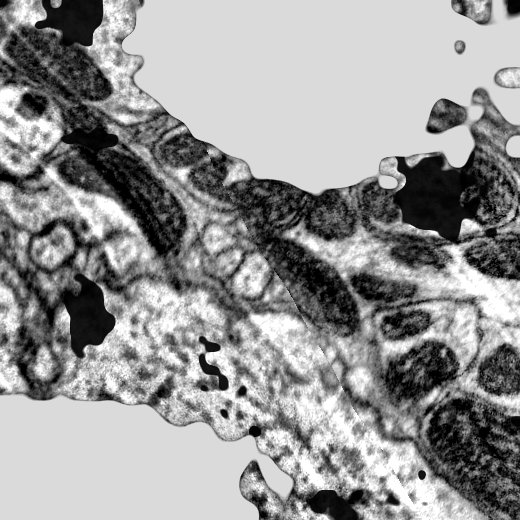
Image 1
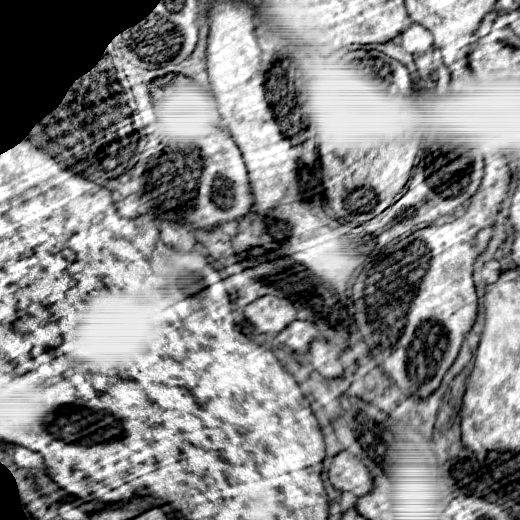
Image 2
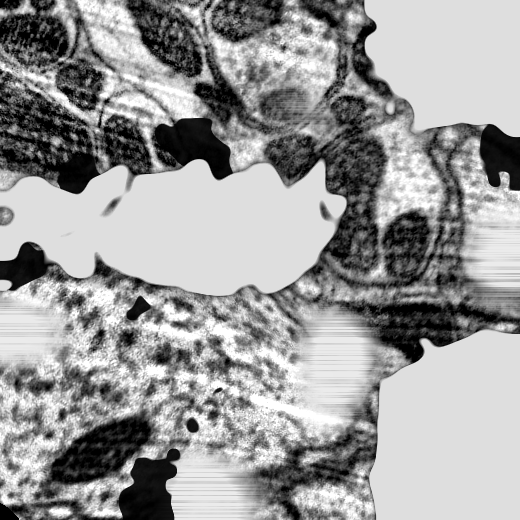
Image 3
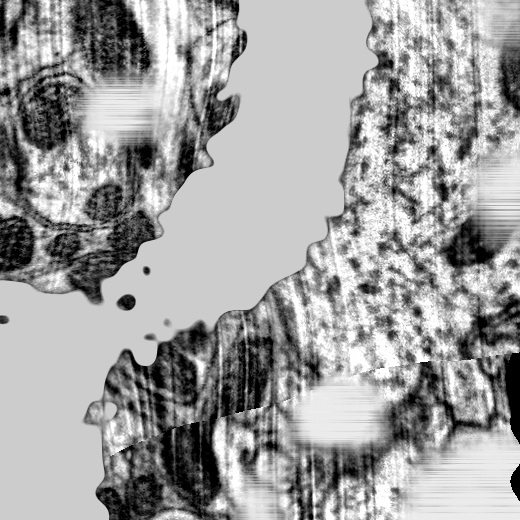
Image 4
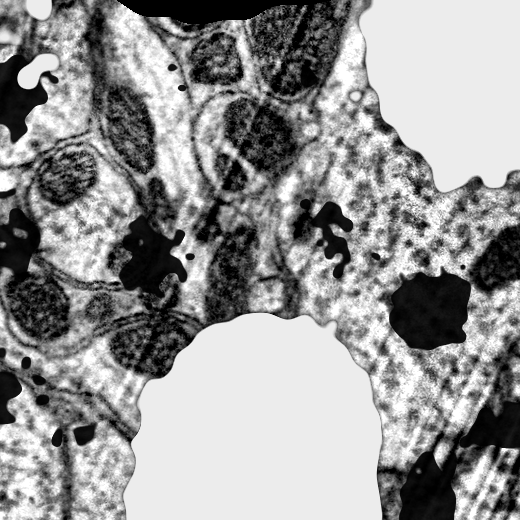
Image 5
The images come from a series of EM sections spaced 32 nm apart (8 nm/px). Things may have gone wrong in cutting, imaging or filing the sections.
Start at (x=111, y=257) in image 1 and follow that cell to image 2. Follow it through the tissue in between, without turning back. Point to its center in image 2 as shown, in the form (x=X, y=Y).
(x=348, y=472)

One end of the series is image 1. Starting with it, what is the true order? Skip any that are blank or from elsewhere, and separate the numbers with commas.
1, 4, 3, 5, 2

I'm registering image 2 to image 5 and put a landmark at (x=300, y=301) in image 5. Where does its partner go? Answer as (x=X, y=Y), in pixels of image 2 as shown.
(x=247, y=340)

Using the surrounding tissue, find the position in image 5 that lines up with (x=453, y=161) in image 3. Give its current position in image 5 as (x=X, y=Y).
(x=103, y=418)

